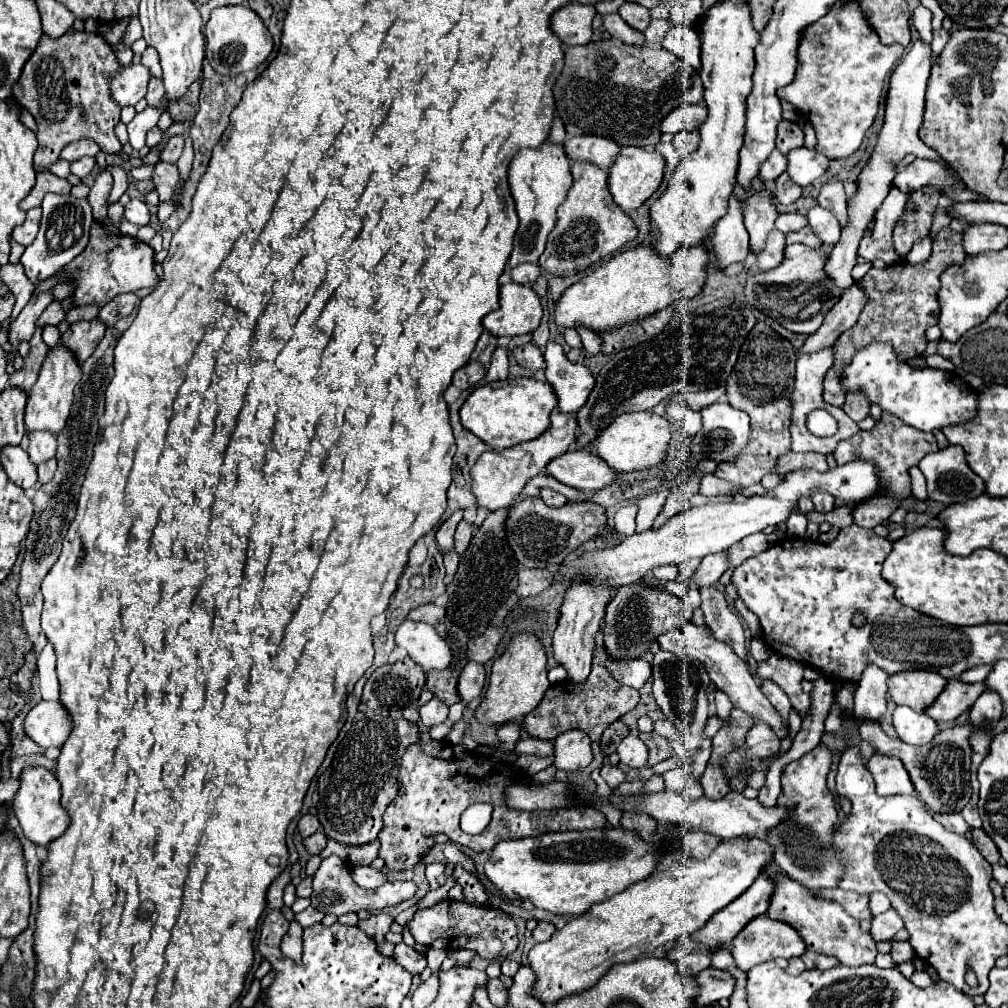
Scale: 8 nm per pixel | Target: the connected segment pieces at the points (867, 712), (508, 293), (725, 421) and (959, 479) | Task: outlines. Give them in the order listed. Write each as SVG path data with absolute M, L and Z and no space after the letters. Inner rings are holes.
M875 664L865 668L859 688L855 692L855 718L857 720L879 720L885 712L885 694L887 694L887 678L889 674Z
M503 284L499 288L499 308L483 318L483 328L493 336L519 336L537 330L543 308L533 288L523 284Z
M715 402L701 410L703 428L695 440L705 440L715 448L707 458L725 462L733 458L749 440L749 416L729 402Z
M947 446L945 450L937 450L937 452L927 454L919 462L919 468L921 468L921 472L927 480L927 496L931 500L937 500L937 502L943 502L943 504L957 504L957 502L977 498L985 492L983 480L965 462L965 452L963 452L961 446Z

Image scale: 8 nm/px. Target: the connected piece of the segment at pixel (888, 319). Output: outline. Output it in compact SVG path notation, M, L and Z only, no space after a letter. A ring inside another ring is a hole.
M949 226L941 228L939 234L933 238L933 254L923 264L907 264L905 260L899 260L897 264L891 264L887 268L871 268L857 284L863 288L867 296L867 304L857 320L857 324L849 330L845 330L839 340L833 344L833 368L825 374L825 400L833 406L843 406L843 386L839 382L841 370L853 354L867 346L869 342L891 342L895 346L895 352L899 360L907 362L911 358L917 358L923 354L927 346L925 330L929 326L935 326L939 322L939 276L941 272L951 264L963 264L965 250L961 246L961 234L955 232Z

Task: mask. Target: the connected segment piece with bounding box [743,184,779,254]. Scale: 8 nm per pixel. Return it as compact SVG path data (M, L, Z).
M763 184L759 192L753 192L753 196L749 196L747 204L743 206L743 214L745 228L751 236L751 250L757 254L763 248L767 234L773 230L775 218L779 214L773 202L773 186Z

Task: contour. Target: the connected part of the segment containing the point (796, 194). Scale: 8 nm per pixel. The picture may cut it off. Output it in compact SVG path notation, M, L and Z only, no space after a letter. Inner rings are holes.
M783 172L777 180L775 180L775 198L781 204L793 204L801 198L803 188L799 184L793 184L793 180L789 180L789 174Z

